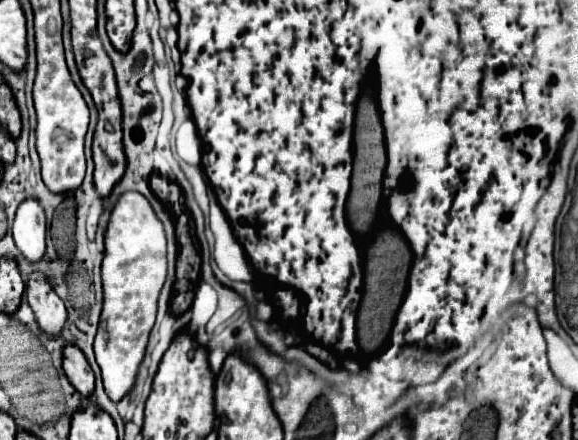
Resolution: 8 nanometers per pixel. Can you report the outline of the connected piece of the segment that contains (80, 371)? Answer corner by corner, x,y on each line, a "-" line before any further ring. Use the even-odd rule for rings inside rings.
66,345
62,353
62,367
70,383
76,387
76,391
84,397
88,397
94,391
94,373
84,357
84,353
76,345

